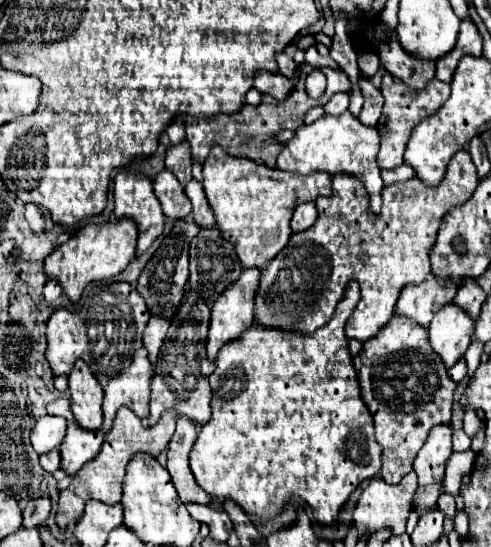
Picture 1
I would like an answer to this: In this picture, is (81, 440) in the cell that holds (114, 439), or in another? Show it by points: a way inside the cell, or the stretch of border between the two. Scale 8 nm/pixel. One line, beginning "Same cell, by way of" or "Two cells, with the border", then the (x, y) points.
Two cells, with the border (74, 476), (88, 461), (95, 459), (96, 455), (99, 455), (100, 449), (102, 448), (102, 443), (104, 442), (105, 432)

